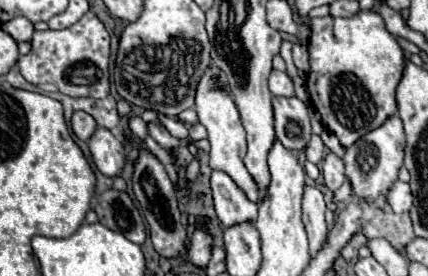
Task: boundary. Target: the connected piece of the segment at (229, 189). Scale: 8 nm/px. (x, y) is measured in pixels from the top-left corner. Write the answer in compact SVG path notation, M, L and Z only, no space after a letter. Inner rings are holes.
M213 170L211 174L211 190L213 190L213 204L219 220L223 226L233 226L237 222L255 220L257 204L243 196L243 190L227 176L225 172Z

